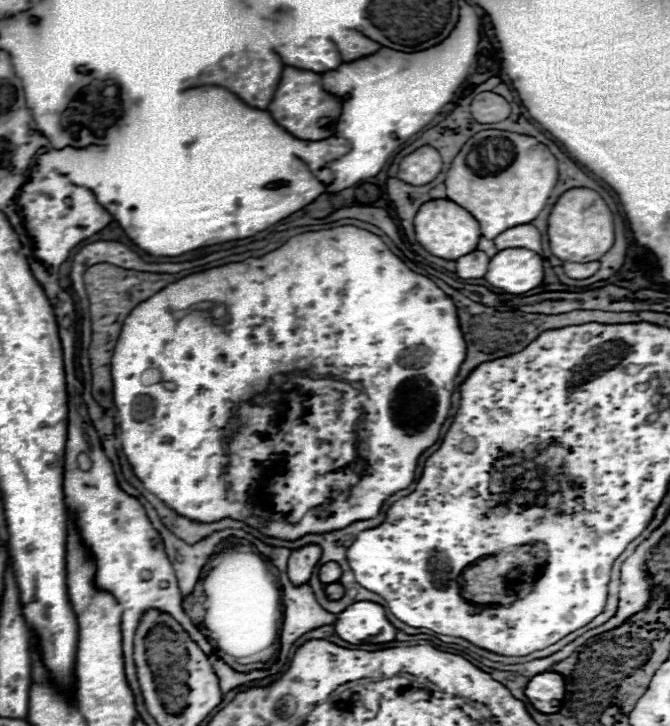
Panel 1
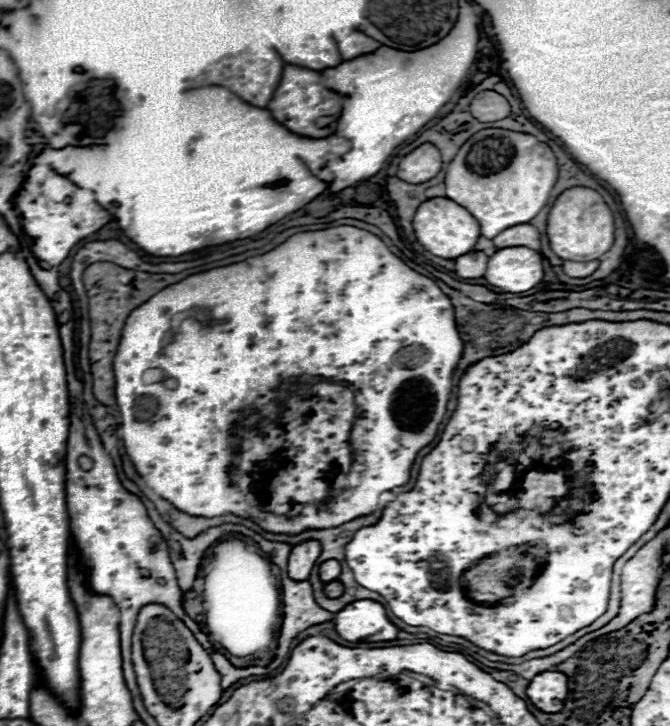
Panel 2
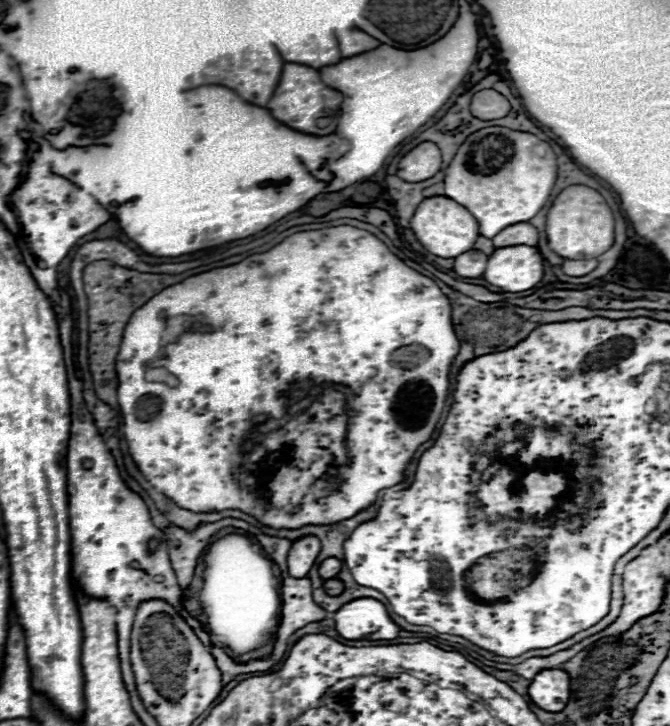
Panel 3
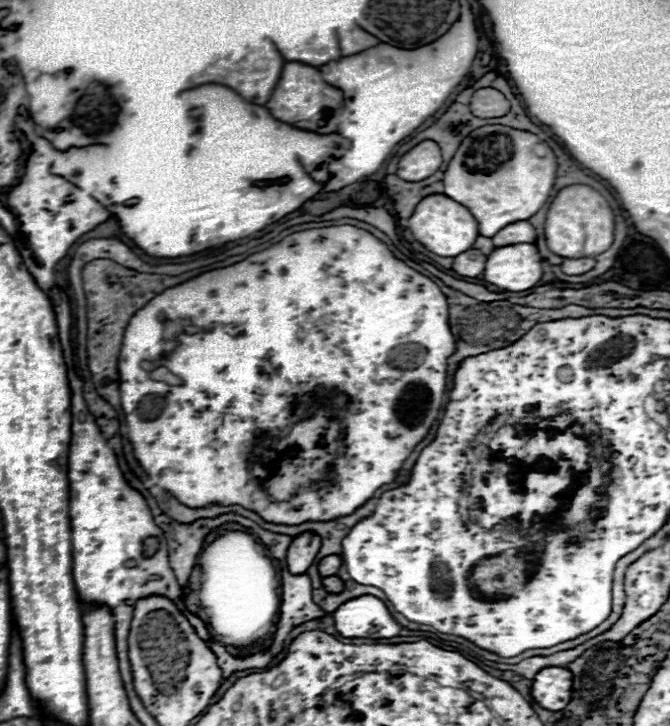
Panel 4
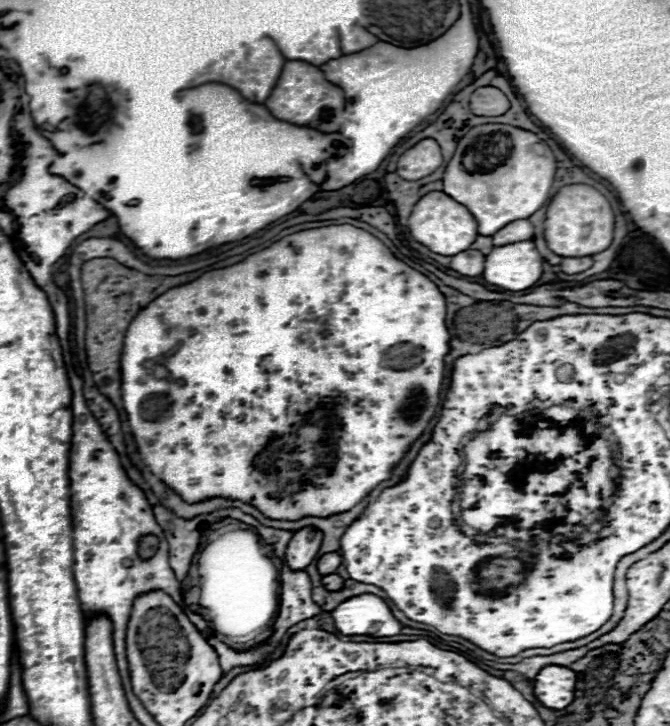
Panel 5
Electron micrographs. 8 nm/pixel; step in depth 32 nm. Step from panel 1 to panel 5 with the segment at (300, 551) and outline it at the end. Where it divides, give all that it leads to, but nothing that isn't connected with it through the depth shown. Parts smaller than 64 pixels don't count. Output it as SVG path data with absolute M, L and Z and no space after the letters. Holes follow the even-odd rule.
M302 528L292 534L286 548L286 564L292 570L304 570L314 558L322 544L322 532L316 528Z

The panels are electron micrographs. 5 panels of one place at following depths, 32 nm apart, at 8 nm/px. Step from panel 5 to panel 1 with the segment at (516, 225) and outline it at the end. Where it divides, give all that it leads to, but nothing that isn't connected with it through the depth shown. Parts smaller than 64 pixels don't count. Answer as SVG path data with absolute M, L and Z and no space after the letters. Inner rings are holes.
M520 224L520 228L508 228L508 232L502 232L500 236L496 236L494 240L498 250L504 248L528 248L534 252L542 252L540 246L540 232L538 228L534 228L532 224Z

